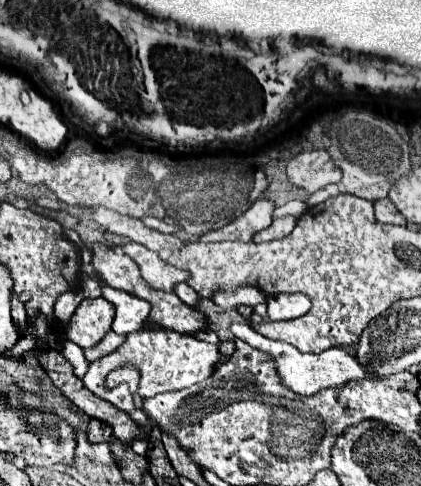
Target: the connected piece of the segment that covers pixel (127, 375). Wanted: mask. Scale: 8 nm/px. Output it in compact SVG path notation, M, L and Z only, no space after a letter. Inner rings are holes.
M124 365L120 369L110 371L110 375L106 379L106 385L108 387L116 387L120 383L128 383L130 385L130 391L136 393L136 389L138 389L138 369L136 367L130 367L130 365Z

